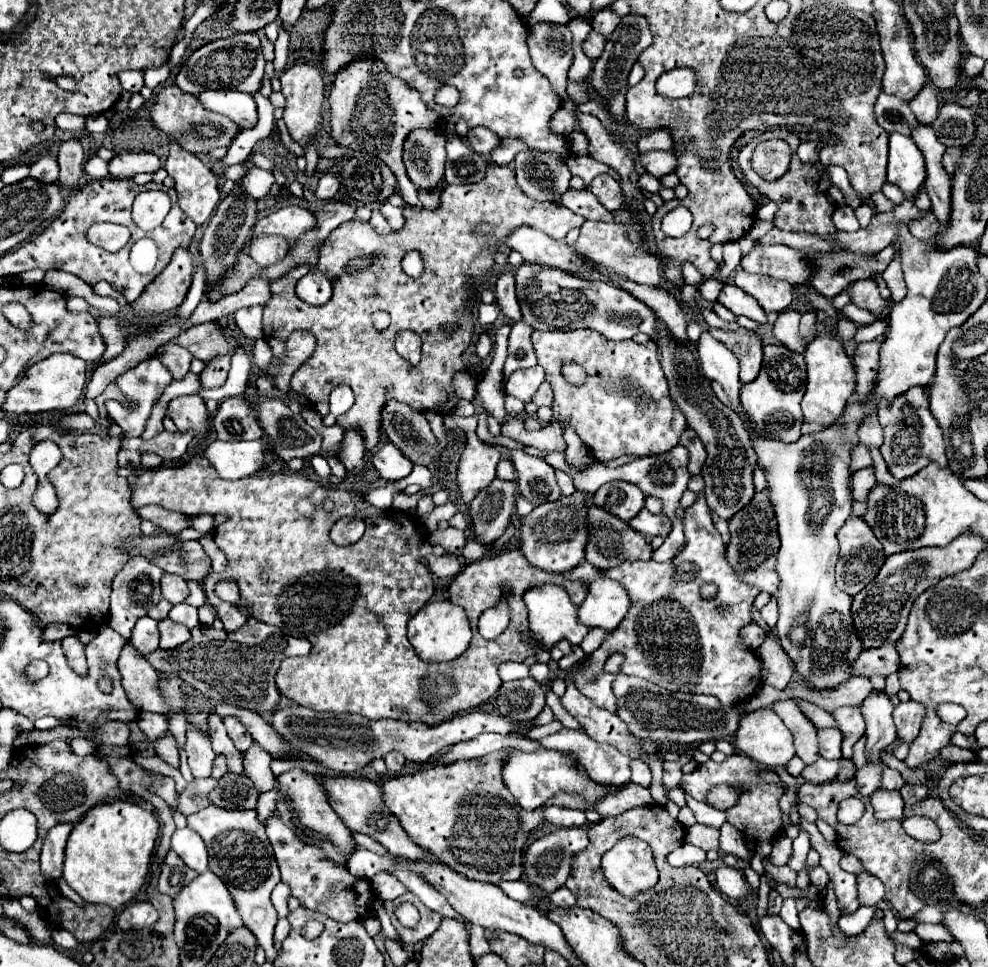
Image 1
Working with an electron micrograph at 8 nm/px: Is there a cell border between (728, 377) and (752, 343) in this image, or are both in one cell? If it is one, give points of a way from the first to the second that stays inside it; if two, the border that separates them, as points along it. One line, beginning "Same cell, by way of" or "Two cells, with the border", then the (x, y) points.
Two cells, with the border (706, 329), (718, 342), (721, 342), (724, 346), (727, 346), (728, 350), (738, 359), (739, 379), (743, 385)

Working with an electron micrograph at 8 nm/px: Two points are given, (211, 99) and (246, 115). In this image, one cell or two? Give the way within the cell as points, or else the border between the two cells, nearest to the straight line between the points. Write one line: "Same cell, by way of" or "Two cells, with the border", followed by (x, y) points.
Same cell, by way of (229, 102)

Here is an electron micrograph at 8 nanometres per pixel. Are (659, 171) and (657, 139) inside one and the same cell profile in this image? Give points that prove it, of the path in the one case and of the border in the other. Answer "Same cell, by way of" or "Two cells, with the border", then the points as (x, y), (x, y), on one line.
Two cells, with the border (640, 153), (651, 152), (654, 150), (666, 152), (673, 151)

